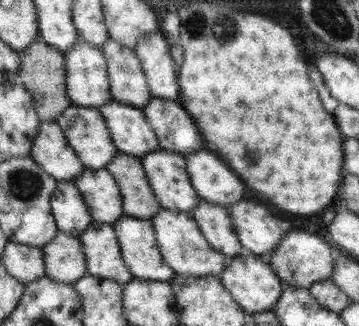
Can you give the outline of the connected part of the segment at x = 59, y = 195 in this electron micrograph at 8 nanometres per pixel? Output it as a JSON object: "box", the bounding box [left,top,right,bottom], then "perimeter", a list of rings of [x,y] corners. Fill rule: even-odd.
{"box":[50,182,94,238],"perimeter":[[[72,182],[57,183],[50,203],[57,228],[72,237],[79,238],[94,220],[82,194]]]}

